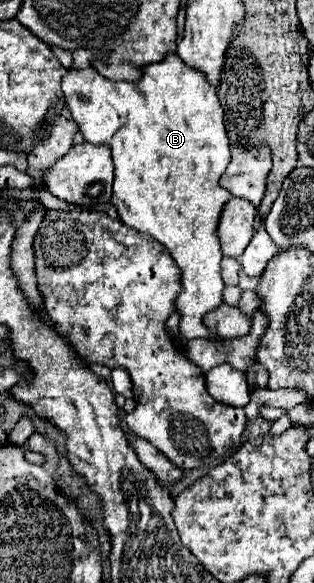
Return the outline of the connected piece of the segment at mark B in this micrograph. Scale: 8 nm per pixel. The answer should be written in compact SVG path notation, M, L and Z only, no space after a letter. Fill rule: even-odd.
M76 49L72 57L74 63L62 79L66 105L88 143L106 143L112 147L116 169L112 203L118 209L120 221L160 241L182 269L182 293L176 299L176 309L182 315L180 335L186 339L218 339L218 335L208 331L202 323L202 317L222 303L222 251L216 227L224 203L232 197L218 185L220 175L230 163L230 143L224 131L224 111L216 97L216 87L208 83L202 71L186 65L174 51L170 51L160 63L142 67L142 77L134 83L104 79L92 65L94 57L102 57L102 53L94 53L92 49Z

